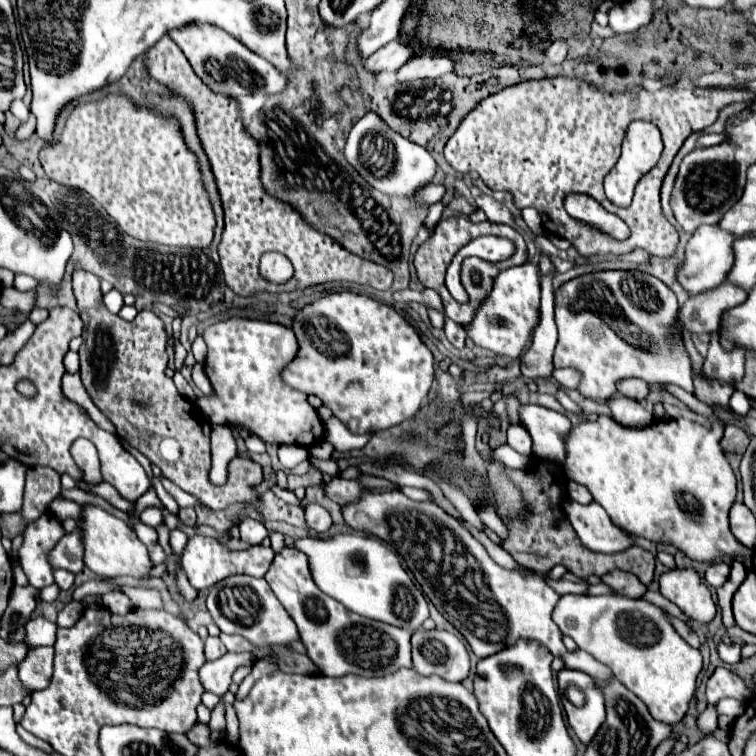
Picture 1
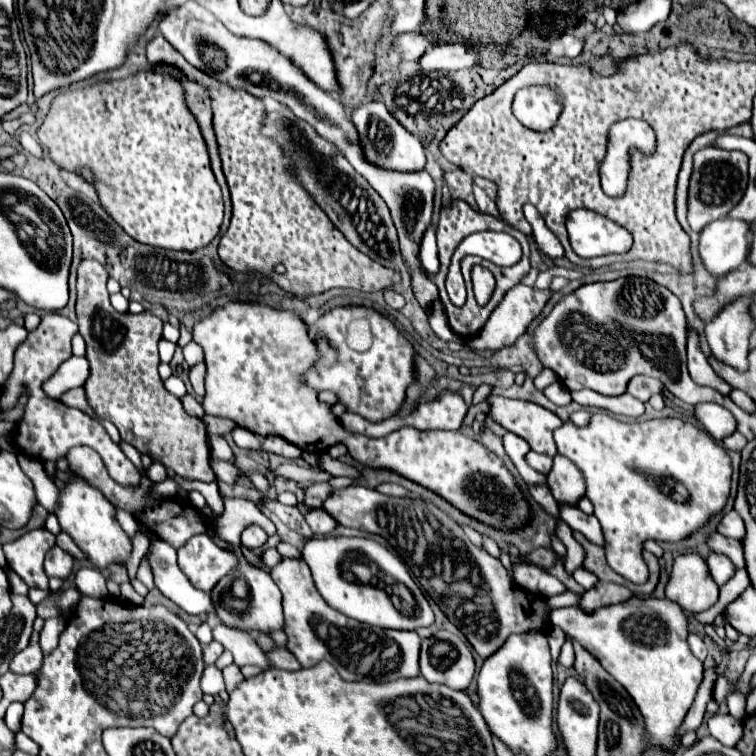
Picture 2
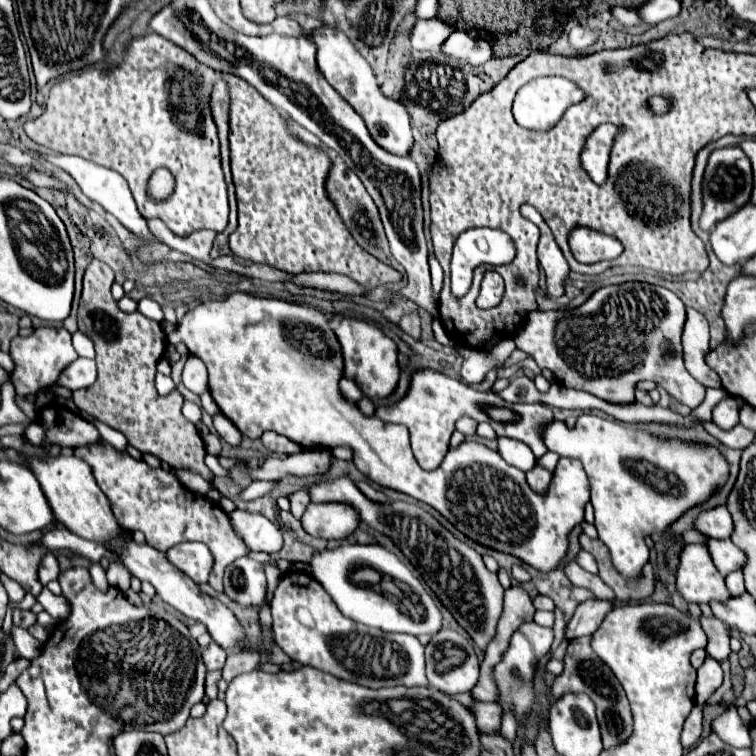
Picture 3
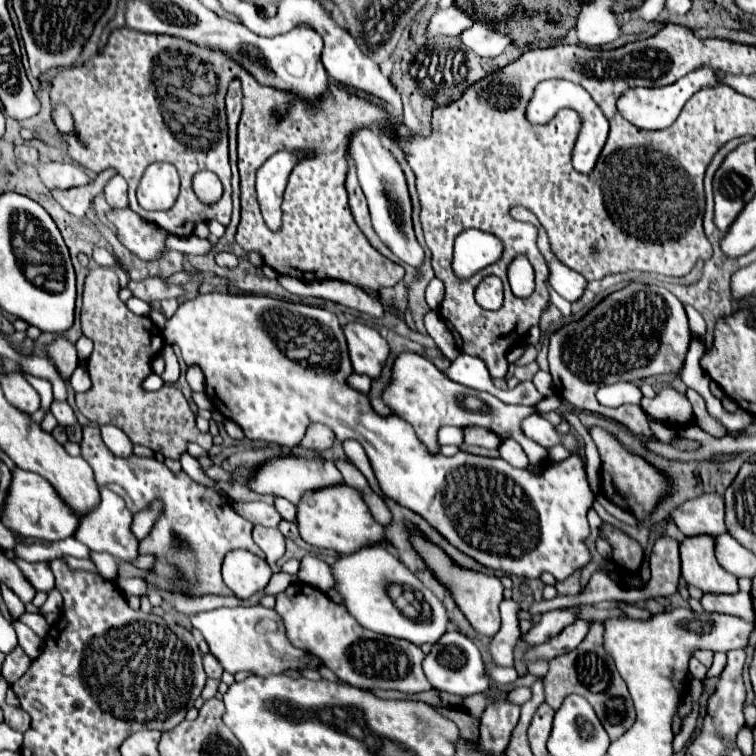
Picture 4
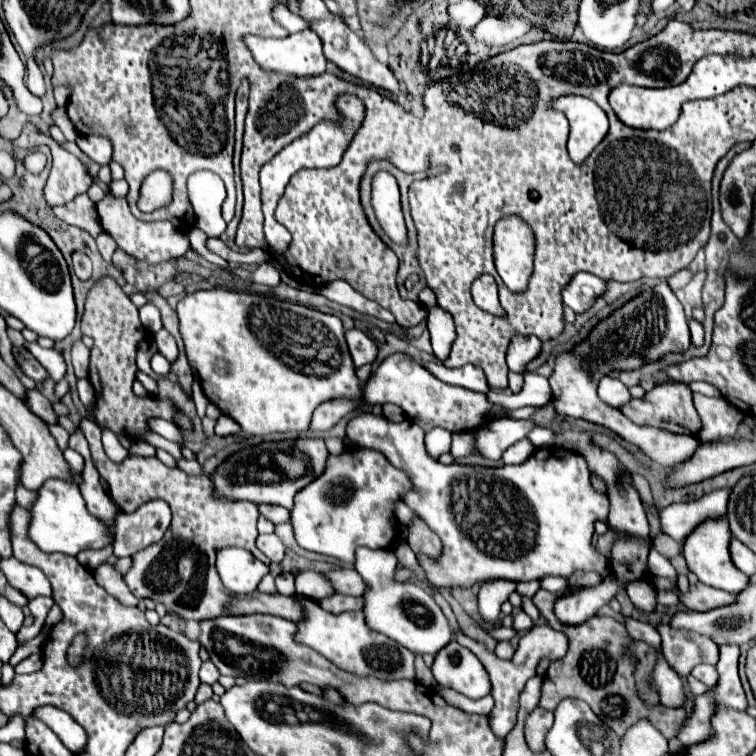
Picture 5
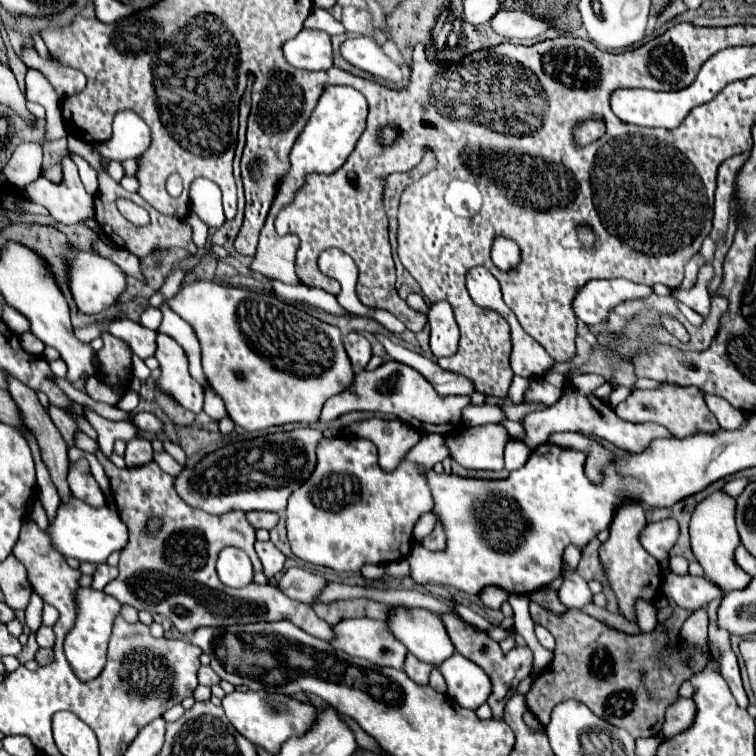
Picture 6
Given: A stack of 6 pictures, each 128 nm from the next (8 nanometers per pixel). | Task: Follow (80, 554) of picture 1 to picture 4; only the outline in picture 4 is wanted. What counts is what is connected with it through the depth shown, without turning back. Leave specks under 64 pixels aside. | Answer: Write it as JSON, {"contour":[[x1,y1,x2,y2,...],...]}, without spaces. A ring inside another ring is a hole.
{"contour":[[16,558,16,564,38,592,50,592,54,588,54,576,48,568,48,562,26,562]]}

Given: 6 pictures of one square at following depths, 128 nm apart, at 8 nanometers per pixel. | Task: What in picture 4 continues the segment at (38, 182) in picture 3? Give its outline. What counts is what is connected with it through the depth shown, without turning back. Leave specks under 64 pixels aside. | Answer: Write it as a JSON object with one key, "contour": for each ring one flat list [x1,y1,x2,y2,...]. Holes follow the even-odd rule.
{"contour":[[108,169,97,176,94,184,78,186,78,188,66,188,66,190,58,190,56,188,56,190,52,190,52,196,70,214,86,216,86,210,88,210,88,206,91,206,92,200,97,194,103,192,106,182,115,174,117,174,115,170]]}

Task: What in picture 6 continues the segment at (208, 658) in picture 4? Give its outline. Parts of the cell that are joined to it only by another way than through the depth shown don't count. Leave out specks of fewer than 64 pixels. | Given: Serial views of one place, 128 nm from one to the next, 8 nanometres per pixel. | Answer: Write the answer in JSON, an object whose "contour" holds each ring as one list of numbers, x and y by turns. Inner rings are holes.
{"contour":[[202,666,202,668,198,670,198,680,200,680,200,684,204,684,204,686,214,686,214,684,220,682,220,676,218,676,210,666]]}

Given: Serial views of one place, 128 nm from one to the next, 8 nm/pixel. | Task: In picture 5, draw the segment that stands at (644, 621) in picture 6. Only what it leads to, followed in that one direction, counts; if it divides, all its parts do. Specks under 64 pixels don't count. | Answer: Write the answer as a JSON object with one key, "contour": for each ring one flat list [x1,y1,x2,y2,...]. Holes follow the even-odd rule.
{"contour":[[634,580,626,588,632,604,644,612,650,612,656,608,656,590,646,580]]}

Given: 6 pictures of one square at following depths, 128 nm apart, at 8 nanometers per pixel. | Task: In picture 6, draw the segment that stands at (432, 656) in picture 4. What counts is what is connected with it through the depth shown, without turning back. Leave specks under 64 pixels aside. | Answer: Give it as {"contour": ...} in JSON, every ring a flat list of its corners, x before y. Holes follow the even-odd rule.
{"contour":[[458,652,440,664,440,672,448,684,448,696,464,708,476,710,492,692,486,672]]}

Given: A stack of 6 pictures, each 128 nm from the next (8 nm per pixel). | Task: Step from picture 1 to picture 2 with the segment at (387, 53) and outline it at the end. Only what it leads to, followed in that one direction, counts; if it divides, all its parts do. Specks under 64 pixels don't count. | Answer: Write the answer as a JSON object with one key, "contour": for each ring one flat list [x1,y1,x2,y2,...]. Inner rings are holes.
{"contour":[[412,32,412,34,404,34,404,36,398,36,394,40,394,46,400,50,400,56,404,62,410,62,410,60,418,60,426,48,432,44,432,40,428,40,426,36,418,34,418,32]]}

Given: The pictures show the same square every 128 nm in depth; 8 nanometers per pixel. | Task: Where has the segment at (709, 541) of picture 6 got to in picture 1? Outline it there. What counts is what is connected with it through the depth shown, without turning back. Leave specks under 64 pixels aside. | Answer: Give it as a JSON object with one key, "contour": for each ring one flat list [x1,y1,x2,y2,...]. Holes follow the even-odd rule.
{"contour":[[670,570,660,576,660,592,674,602,690,620,710,624,716,616,716,604,702,578,690,570]]}

